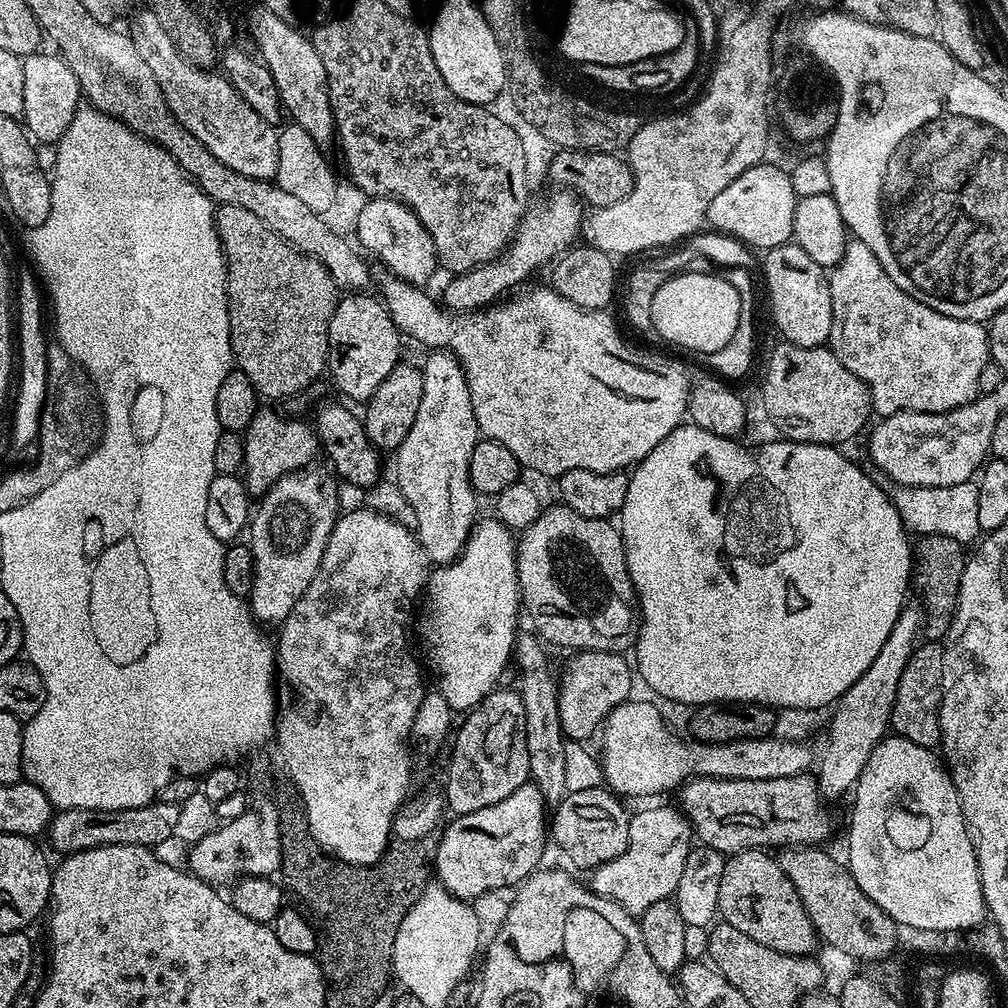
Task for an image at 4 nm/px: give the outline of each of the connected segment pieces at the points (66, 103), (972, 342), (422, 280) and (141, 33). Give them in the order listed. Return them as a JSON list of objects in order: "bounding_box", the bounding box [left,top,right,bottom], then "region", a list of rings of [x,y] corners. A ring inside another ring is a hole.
[{"bounding_box":[22,52,82,141],"region":[[[35,52],[23,57],[23,77],[25,89],[23,90],[22,122],[28,134],[35,141],[59,141],[66,126],[73,120],[73,114],[79,109],[82,93],[80,84],[70,70],[67,63],[59,55],[42,54]]]},{"bounding_box":[828,238,990,418],"region":[[[855,238],[849,239],[842,262],[831,269],[828,276],[828,289],[830,290],[830,302],[832,303],[832,329],[828,335],[828,344],[832,353],[838,358],[838,362],[842,362],[846,366],[846,370],[850,370],[850,374],[854,374],[870,390],[872,411],[877,417],[883,418],[895,412],[903,411],[949,412],[976,399],[979,393],[979,371],[982,370],[982,366],[990,361],[988,330],[981,321],[950,318],[946,314],[938,314],[938,310],[930,310],[930,306],[926,306],[914,298],[910,298],[910,294],[906,294],[906,290],[902,290],[894,283],[894,278],[890,278],[886,274],[886,270],[882,270],[882,262],[878,262],[874,250],[870,250],[870,246],[866,246],[866,242]]]},{"bounding_box":[354,196,438,285],"region":[[[378,196],[367,201],[358,216],[354,236],[365,253],[373,252],[374,255],[380,256],[381,262],[388,267],[385,269],[407,284],[427,285],[427,280],[435,274],[436,268],[438,269],[434,238],[430,238],[426,226],[422,226],[419,218],[403,202],[393,200],[391,196]]]},{"bounding_box":[130,10,278,180],"region":[[[150,10],[133,18],[130,35],[178,122],[182,122],[182,126],[186,126],[186,130],[190,130],[190,134],[194,134],[218,162],[230,166],[230,170],[246,178],[272,180],[278,170],[277,129],[251,108],[250,102],[234,90],[230,81],[222,74],[216,73],[215,76],[215,71],[200,68],[187,60]]]}]

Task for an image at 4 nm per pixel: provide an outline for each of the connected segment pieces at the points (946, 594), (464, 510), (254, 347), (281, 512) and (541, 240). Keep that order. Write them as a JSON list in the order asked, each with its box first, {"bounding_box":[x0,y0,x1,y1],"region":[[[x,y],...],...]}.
[{"bounding_box":[914,536,966,641],"region":[[[920,536],[918,542],[920,545],[917,543],[914,548],[914,588],[920,591],[919,599],[926,617],[922,632],[929,640],[943,641],[958,606],[966,548],[954,538],[945,536]]]},{"bounding_box":[395,350,481,566],"region":[[[432,350],[427,353],[422,371],[422,402],[418,405],[418,418],[414,418],[414,426],[410,426],[410,434],[395,449],[396,485],[406,494],[410,506],[418,514],[418,522],[414,529],[420,538],[420,545],[426,550],[429,561],[439,566],[448,564],[460,555],[468,537],[472,535],[474,525],[477,523],[476,500],[478,493],[470,482],[470,454],[474,454],[474,446],[481,439],[480,427],[474,418],[474,406],[470,402],[470,390],[464,377],[462,366],[456,357],[447,350]]]},{"bounding_box":[216,204,338,401],"region":[[[221,204],[216,208],[216,233],[224,251],[228,269],[228,317],[230,342],[235,367],[255,386],[257,393],[268,400],[287,401],[307,393],[307,388],[328,367],[328,335],[330,318],[334,318],[338,289],[334,278],[322,262],[287,244],[257,216],[243,206]]]},{"bounding_box":[246,466,341,626],"region":[[[309,466],[300,469],[299,472],[286,474],[273,488],[259,497],[257,504],[260,505],[257,508],[255,505],[251,513],[250,527],[246,532],[246,543],[252,549],[254,558],[254,582],[250,607],[252,615],[261,625],[276,626],[283,622],[290,614],[290,610],[294,610],[298,598],[302,598],[302,594],[310,586],[314,574],[318,574],[322,554],[326,550],[328,539],[341,511],[340,496],[336,493],[337,481],[327,471],[325,472],[319,472],[316,466]]]},{"bounding_box":[443,190,586,314],"region":[[[556,190],[556,193],[549,198],[545,204],[533,203],[524,216],[520,219],[518,230],[512,236],[512,241],[508,247],[488,264],[483,264],[477,268],[471,268],[468,272],[459,273],[444,288],[443,307],[455,314],[458,312],[474,312],[483,310],[495,305],[503,292],[508,292],[511,288],[516,288],[531,272],[536,272],[540,267],[551,265],[561,254],[568,251],[581,239],[582,225],[586,219],[586,208],[579,196],[571,190]]]}]

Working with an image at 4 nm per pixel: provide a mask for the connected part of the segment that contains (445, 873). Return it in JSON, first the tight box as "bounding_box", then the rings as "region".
{"bounding_box":[434,782,550,902],"region":[[[533,782],[518,786],[518,790],[510,794],[510,798],[502,798],[502,802],[494,802],[494,806],[482,806],[482,810],[456,816],[453,821],[452,825],[449,823],[443,829],[440,845],[436,847],[434,876],[457,900],[476,902],[483,892],[496,892],[499,888],[508,887],[511,889],[541,867],[544,843],[548,844],[550,840],[550,808],[545,803],[542,790]]]}

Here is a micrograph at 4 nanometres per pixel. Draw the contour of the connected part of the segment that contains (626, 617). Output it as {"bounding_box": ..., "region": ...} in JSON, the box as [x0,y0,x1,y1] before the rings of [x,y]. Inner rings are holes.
{"bounding_box":[516,502,638,653],"region":[[[556,502],[553,508],[545,507],[537,520],[519,533],[516,545],[516,577],[520,583],[520,599],[523,611],[526,613],[527,619],[528,616],[532,619],[533,625],[531,627],[538,633],[540,640],[549,645],[551,645],[550,643],[557,644],[560,648],[572,648],[571,650],[586,652],[623,653],[624,648],[631,649],[635,645],[638,631],[638,601],[626,566],[626,554],[624,553],[624,543],[620,537],[620,529],[611,519],[586,518],[563,502]]]}

